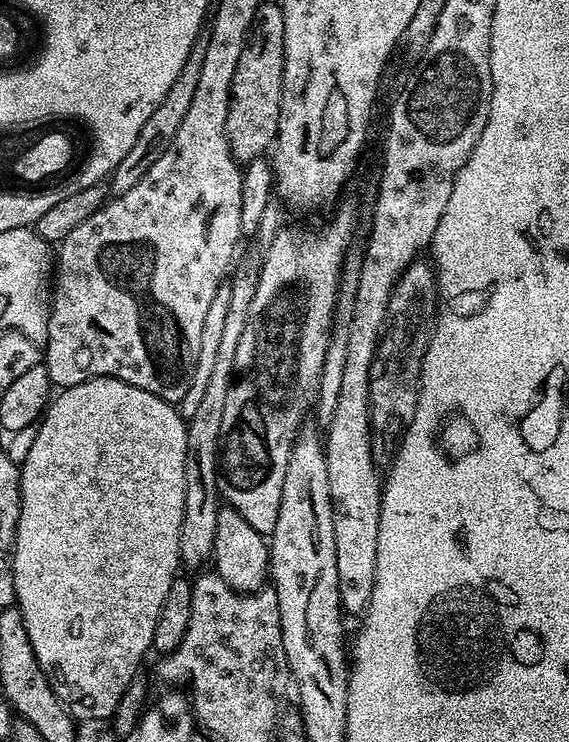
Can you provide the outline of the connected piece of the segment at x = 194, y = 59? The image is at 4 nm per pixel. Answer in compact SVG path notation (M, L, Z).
M196 39L190 50L190 58L186 58L186 66L182 66L182 74L178 74L174 86L170 86L170 90L166 90L166 98L162 98L162 102L155 108L154 114L150 114L150 118L146 118L142 130L138 130L138 139L135 140L134 146L130 146L130 154L126 154L126 158L122 158L122 162L118 162L118 166L112 171L110 183L112 183L111 191L113 193L119 194L130 190L130 186L134 186L134 182L138 182L142 178L142 174L146 174L146 170L150 170L150 166L154 166L154 162L158 162L158 158L162 158L166 146L170 146L170 142L174 142L174 134L178 134L178 126L182 126L182 118L186 118L186 110L190 110L194 90L198 90L198 74L202 74L202 62L206 58L207 45L207 39Z

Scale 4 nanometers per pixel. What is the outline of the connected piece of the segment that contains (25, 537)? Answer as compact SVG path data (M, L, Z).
M96 376L92 380L84 380L81 384L75 384L73 388L63 389L59 393L60 397L53 399L49 403L42 419L39 421L38 427L35 429L36 437L32 440L32 445L28 448L24 460L20 464L20 513L18 514L18 528L16 530L16 540L10 549L10 559L12 561L12 569L14 570L14 594L16 595L15 607L19 608L22 614L22 622L26 628L26 638L30 640L30 646L34 650L34 654L40 663L40 669L46 674L46 678L52 684L52 689L57 700L64 705L64 709L69 716L77 722L83 720L104 720L116 715L116 707L122 698L122 694L126 694L126 686L130 686L130 682L137 679L140 663L144 660L144 655L150 652L152 648L152 639L154 638L154 626L158 626L158 614L162 610L162 602L166 602L166 593L170 590L170 582L178 579L178 573L181 571L180 563L180 531L182 530L182 514L186 506L186 434L188 426L186 421L181 418L179 407L171 400L163 400L158 398L158 394L150 394L150 390L138 390L138 386L130 386L126 382L122 382L113 376Z

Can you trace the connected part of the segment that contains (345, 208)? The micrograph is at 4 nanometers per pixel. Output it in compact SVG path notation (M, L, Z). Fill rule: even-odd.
M342 204L335 209L337 212L325 228L317 232L303 232L300 228L284 226L267 245L268 253L263 253L260 265L258 290L254 290L254 302L250 302L246 326L242 330L242 338L238 338L238 350L234 354L238 378L233 379L230 394L226 394L226 410L222 413L218 491L227 507L238 510L238 514L242 514L254 530L265 534L270 534L274 530L274 522L278 522L282 482L286 478L292 447L305 427L304 415L307 412L309 415L316 403L327 343L330 342L343 258L357 235L356 208L352 204Z

